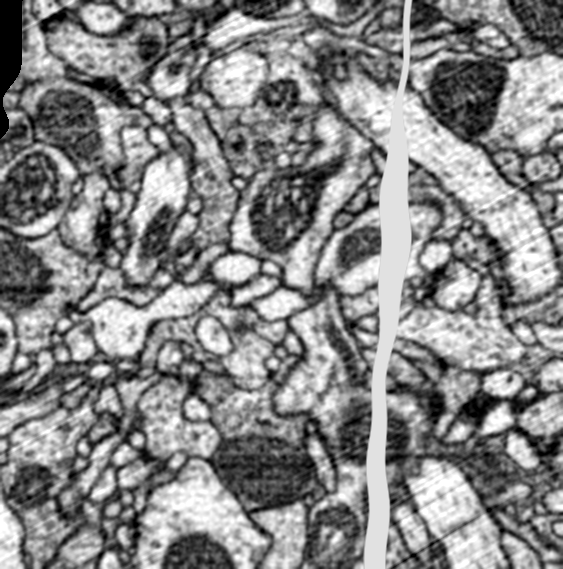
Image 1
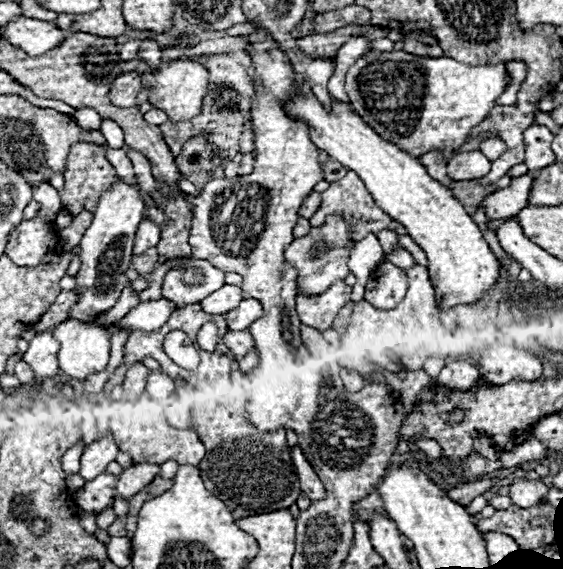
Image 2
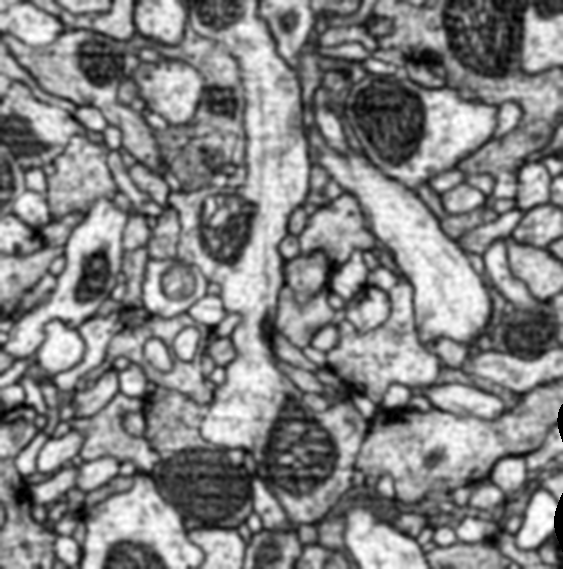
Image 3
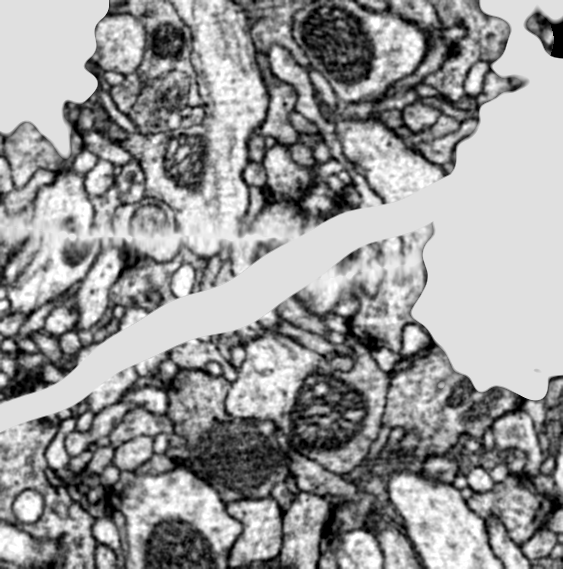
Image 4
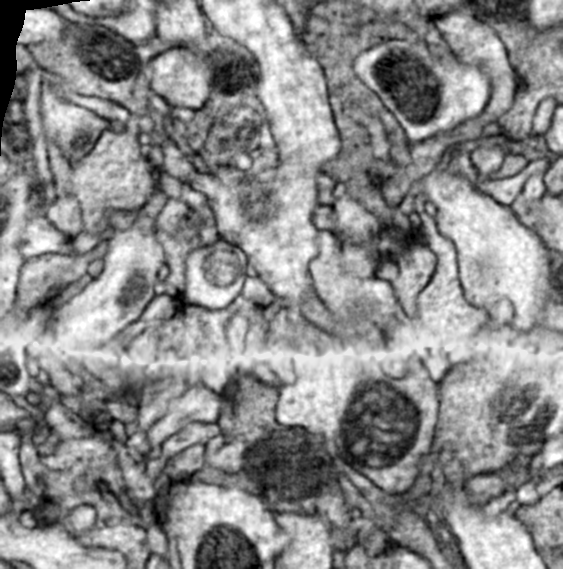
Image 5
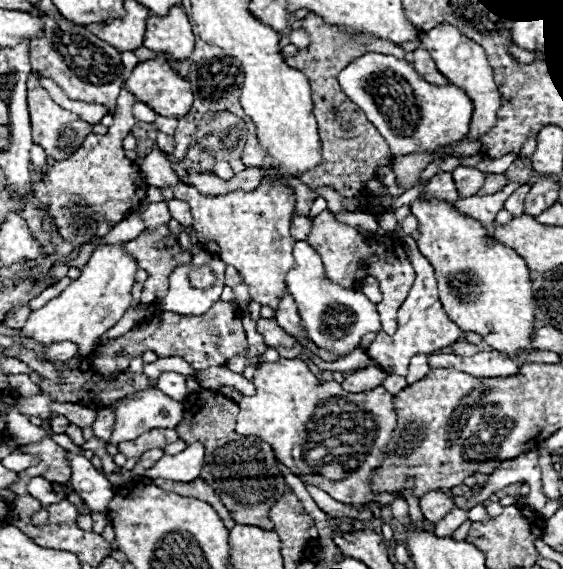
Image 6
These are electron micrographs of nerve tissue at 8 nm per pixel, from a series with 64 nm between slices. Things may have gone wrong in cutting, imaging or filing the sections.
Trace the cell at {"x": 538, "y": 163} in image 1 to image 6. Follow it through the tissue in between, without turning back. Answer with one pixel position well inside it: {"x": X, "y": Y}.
{"x": 469, "y": 180}

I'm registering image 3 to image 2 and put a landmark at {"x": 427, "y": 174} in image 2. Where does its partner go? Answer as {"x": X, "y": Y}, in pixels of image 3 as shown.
{"x": 420, "y": 201}

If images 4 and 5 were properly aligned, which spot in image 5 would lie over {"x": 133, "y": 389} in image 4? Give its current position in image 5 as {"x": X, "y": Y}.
{"x": 185, "y": 399}

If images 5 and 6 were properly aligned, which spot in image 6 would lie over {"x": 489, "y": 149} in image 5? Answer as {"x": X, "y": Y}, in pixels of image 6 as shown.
{"x": 472, "y": 166}

